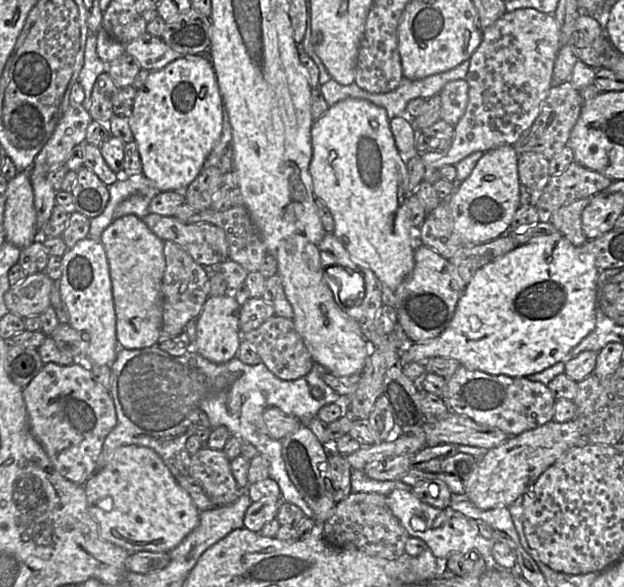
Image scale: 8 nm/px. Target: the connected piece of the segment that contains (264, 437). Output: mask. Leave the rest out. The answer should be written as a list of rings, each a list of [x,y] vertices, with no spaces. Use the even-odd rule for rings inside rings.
[[[156,344],[143,349],[120,348],[110,368],[112,385],[109,392],[114,402],[117,423],[104,440],[95,473],[107,465],[115,449],[125,445],[148,447],[153,449],[164,461],[170,459],[178,452],[185,450],[187,439],[194,435],[198,429],[199,412],[203,411],[211,428],[224,426],[229,430],[231,437],[237,437],[242,442],[248,442],[255,446],[258,453],[267,462],[269,478],[279,486],[281,501],[296,505],[306,517],[314,519],[313,511],[289,479],[281,454],[281,440],[275,440],[268,436],[262,415],[265,409],[277,407],[284,413],[299,419],[303,426],[308,426],[309,422],[317,417],[319,410],[325,405],[341,404],[344,414],[348,410],[344,405],[345,399],[349,396],[341,397],[325,383],[323,375],[328,371],[323,366],[314,362],[312,370],[305,377],[296,380],[281,380],[271,373],[262,362],[256,365],[247,365],[234,357],[226,363],[216,364],[202,357],[193,348],[188,349],[181,356],[173,356],[161,350]],[[312,387],[320,388],[323,391],[323,397],[314,398],[310,393]]]

